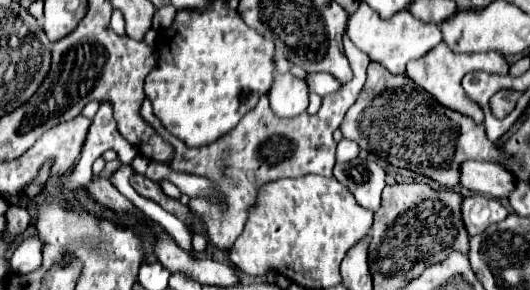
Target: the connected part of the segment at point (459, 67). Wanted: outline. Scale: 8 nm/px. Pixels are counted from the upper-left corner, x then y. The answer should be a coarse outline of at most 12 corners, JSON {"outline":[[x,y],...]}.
{"outline":[[439,42],[407,76],[439,104],[482,123],[461,88],[473,70],[509,72],[499,52],[455,54]]}

